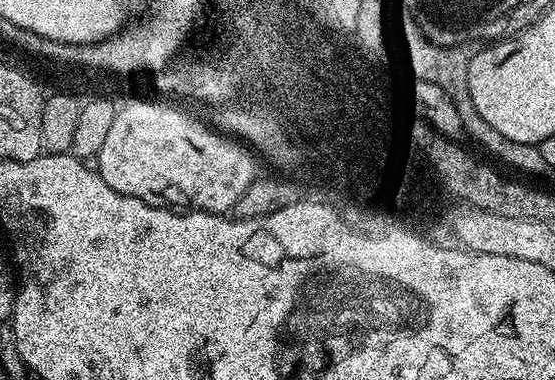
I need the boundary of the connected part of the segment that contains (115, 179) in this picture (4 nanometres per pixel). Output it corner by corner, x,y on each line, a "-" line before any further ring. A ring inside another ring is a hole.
129,101
125,106
118,108
114,115
114,123
111,125
111,131
107,134
107,139
103,142
103,147
96,155
97,172
101,174
103,183
107,183
107,187
111,187
115,191
119,191
128,197
137,197
140,201
145,201
149,205
159,205
168,207
174,211
200,211
203,213
215,213
225,215
232,210
240,196
247,191
248,187
258,176
258,162
255,160
254,154
241,141
236,140
224,133
217,132
206,124
204,120
196,121
193,117
188,117
181,109
176,109
173,105
160,105
157,101

